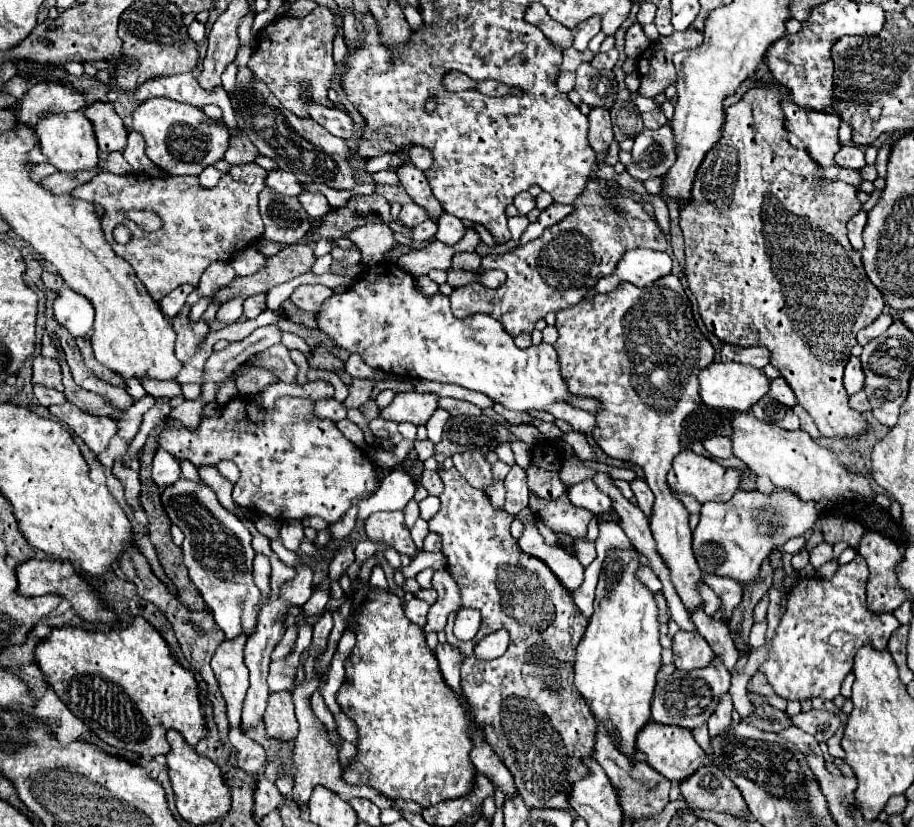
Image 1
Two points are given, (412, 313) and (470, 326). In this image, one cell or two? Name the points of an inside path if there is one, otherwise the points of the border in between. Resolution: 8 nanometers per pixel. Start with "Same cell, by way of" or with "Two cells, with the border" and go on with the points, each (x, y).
Same cell, by way of (416, 313), (439, 327)

